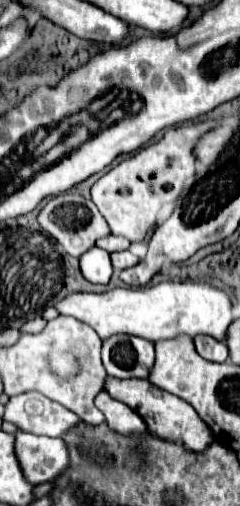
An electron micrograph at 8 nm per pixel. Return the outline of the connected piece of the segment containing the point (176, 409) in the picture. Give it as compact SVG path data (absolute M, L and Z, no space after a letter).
M110 378L110 380L106 380L106 392L110 396L114 396L116 400L134 408L142 418L146 418L146 424L152 430L152 434L156 434L162 440L182 444L190 452L204 452L214 442L214 434L210 432L206 422L198 416L198 412L188 402L154 386L150 380L114 380L114 378Z

